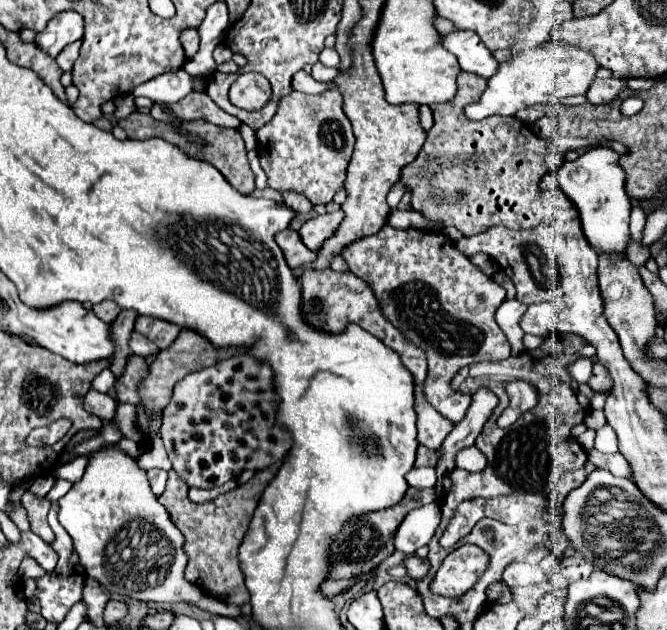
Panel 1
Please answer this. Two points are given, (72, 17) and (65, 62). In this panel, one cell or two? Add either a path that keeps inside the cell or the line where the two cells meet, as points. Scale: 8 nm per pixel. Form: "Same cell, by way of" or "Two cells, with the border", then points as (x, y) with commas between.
Two cells, with the border (56, 59), (64, 48), (81, 40)

